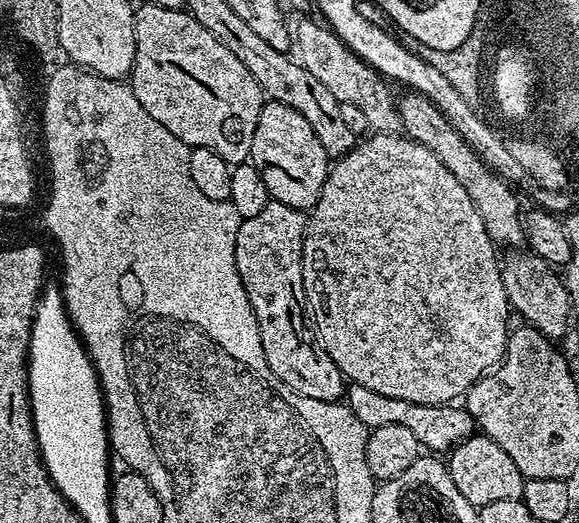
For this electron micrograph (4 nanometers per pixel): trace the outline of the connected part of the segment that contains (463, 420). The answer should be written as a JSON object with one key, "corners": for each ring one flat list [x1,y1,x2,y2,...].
{"corners":[[350,383,343,397,351,414,359,418,361,425,367,430,379,426,407,426,411,434,421,443,422,449,433,454,448,454,475,432,473,415,464,407,453,404,416,404,403,398,387,398,387,394,375,394,375,390,367,390,367,386]]}

